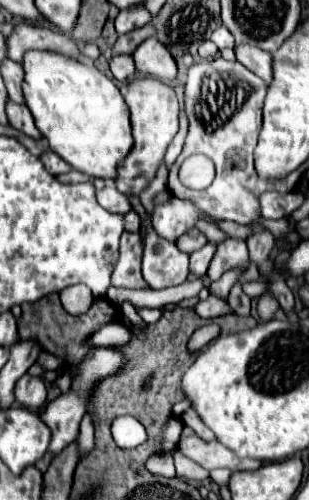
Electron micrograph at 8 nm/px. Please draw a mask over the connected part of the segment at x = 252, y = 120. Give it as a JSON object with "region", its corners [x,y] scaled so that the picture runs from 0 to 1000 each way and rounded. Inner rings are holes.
{"region":[[[696,116],[625,128],[612,136],[599,164],[599,228],[612,236],[612,264],[592,288],[592,304],[547,344],[547,384],[586,400],[618,400],[650,424],[696,440],[806,448],[838,432],[838,388],[871,376],[851,368],[851,360],[838,360],[819,336],[819,296],[845,260],[845,216],[858,184],[864,168],[773,124]],[[618,308],[663,308],[696,328],[696,360],[663,380],[612,380],[579,364],[579,324]]]}

